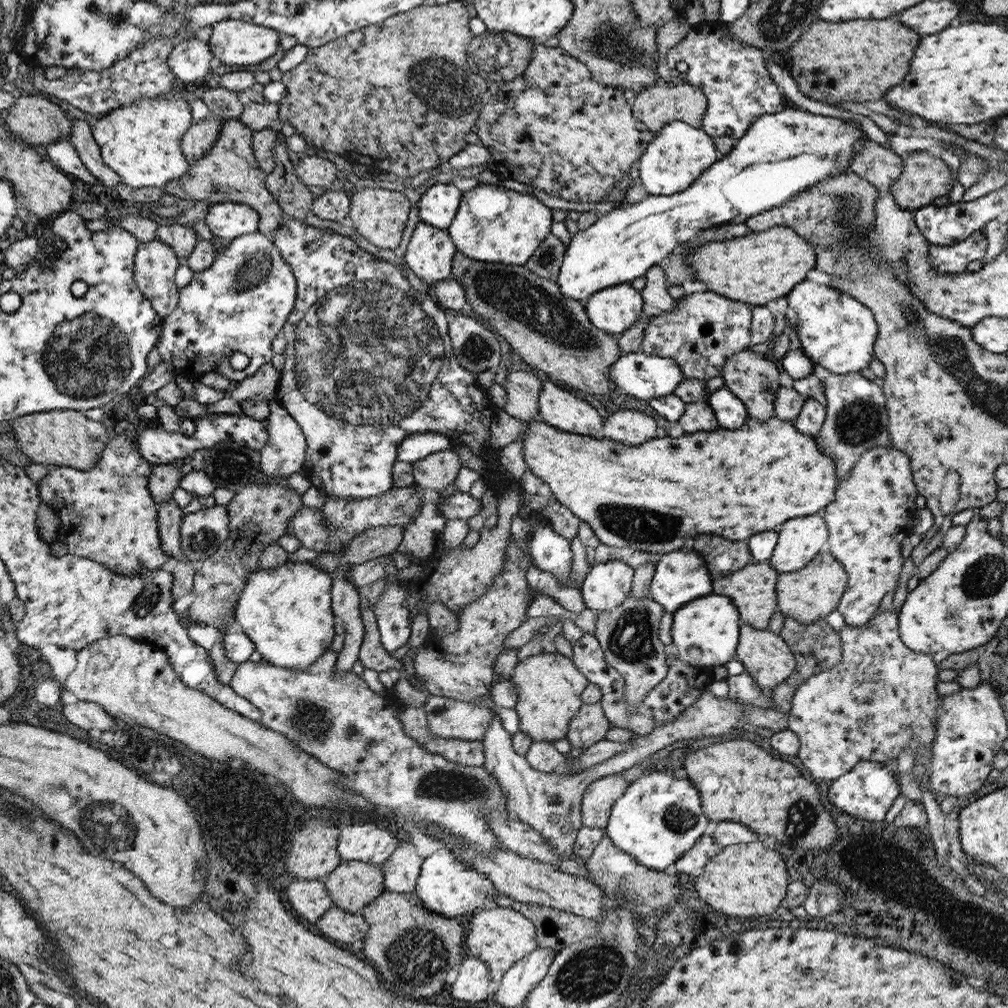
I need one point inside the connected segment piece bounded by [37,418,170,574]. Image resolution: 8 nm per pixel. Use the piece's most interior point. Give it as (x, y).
(109, 514)

